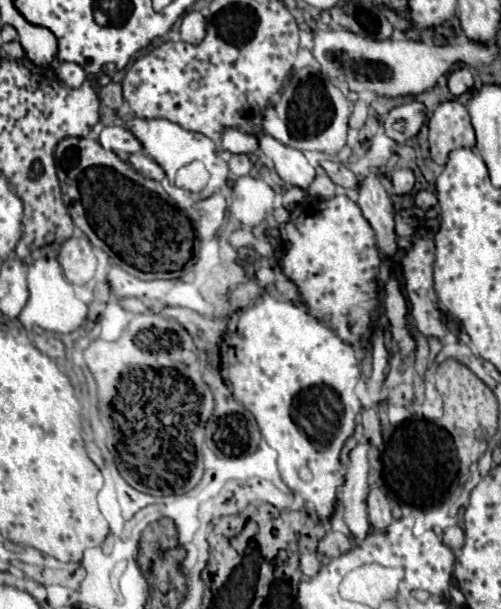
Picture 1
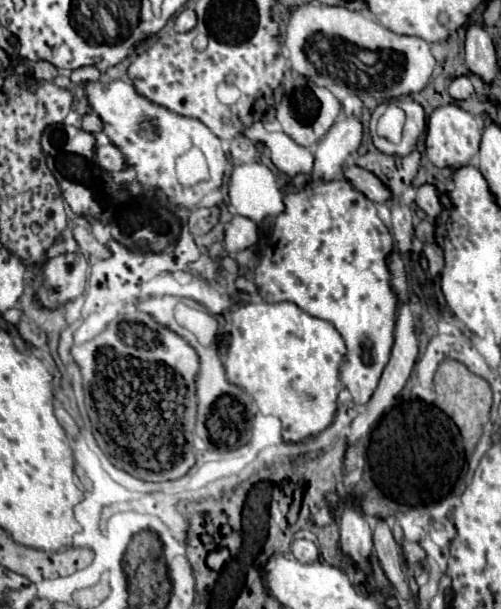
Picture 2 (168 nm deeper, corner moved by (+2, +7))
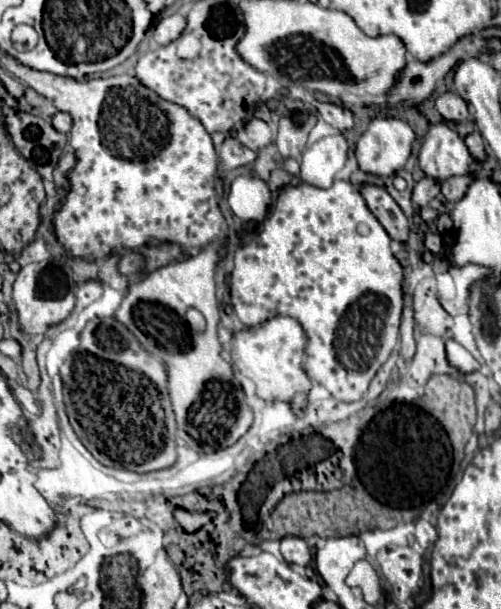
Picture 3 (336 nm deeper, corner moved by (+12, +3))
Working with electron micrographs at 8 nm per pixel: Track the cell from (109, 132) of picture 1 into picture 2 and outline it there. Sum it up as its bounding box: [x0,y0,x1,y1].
[82,113,102,133]

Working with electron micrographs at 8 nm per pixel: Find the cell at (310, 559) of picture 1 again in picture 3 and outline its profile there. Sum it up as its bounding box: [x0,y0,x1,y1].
[280,537,312,567]

